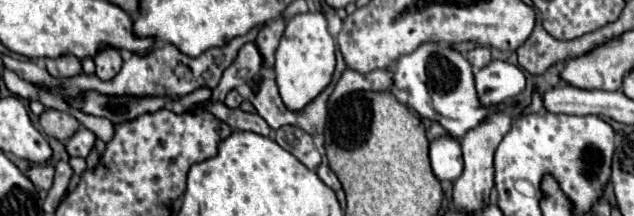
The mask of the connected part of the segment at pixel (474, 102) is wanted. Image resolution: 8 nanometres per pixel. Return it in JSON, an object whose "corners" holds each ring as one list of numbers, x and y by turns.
{"corners":[[424,43,414,53,396,59,390,65,392,87,408,91,408,105,430,121,440,121,452,137,462,137,482,119,500,107,482,107,474,89,474,75,468,59,446,43]]}

